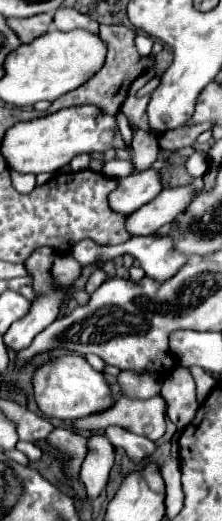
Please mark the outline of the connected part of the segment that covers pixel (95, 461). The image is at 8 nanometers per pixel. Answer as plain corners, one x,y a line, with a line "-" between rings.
95,434
89,438
89,454
81,466
85,500
95,500
107,486
109,472
113,468
113,452
113,444
103,434

